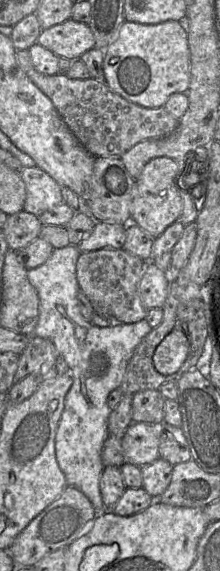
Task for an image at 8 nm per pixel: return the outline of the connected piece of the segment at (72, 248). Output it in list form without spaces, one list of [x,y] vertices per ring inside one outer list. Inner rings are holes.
[[[72,244],[63,248],[54,248],[50,258],[39,267],[29,269],[27,276],[39,297],[38,322],[32,336],[48,339],[54,344],[59,356],[62,356],[67,363],[73,379],[73,384],[64,400],[64,410],[56,432],[56,460],[65,475],[67,485],[75,487],[84,493],[94,509],[101,513],[106,511],[100,492],[100,479],[104,469],[101,458],[102,449],[105,440],[109,436],[108,418],[111,410],[107,405],[108,395],[121,386],[127,364],[133,355],[134,349],[143,337],[151,332],[152,328],[145,320],[132,324],[116,324],[113,327],[97,327],[84,319],[78,305],[78,293],[81,289],[76,273],[77,260],[81,253],[77,245]],[[96,353],[104,354],[108,361],[108,367],[103,376],[94,376],[91,373],[91,356]]]

